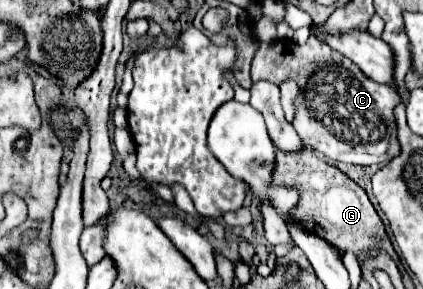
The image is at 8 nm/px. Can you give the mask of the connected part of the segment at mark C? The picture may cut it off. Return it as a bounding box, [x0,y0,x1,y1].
[252,36,402,166]

